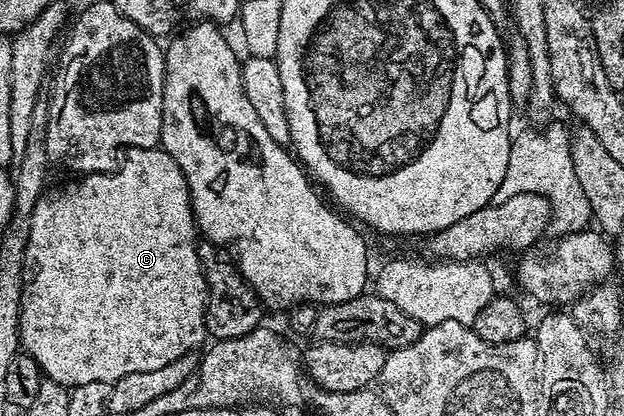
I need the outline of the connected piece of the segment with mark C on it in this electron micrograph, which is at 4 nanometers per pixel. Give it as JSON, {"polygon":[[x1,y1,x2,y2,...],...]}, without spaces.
{"polygon":[[142,149,131,155,134,156,115,170,82,175,75,178,78,179,75,183,66,183,63,187,51,186,43,191,36,201,36,209,32,209,26,260,22,266,22,304,19,307,21,350,35,359,45,378,68,388,88,385,92,381,113,385,116,381,120,381,120,377,128,377,128,373,148,373,148,369,164,369,164,365,172,365,172,361,201,348,202,338,207,338,208,335,206,273,202,269,202,259,198,256,196,242,194,243,196,224,194,210,190,204,190,190,184,173,180,165,172,161,167,151]]}

